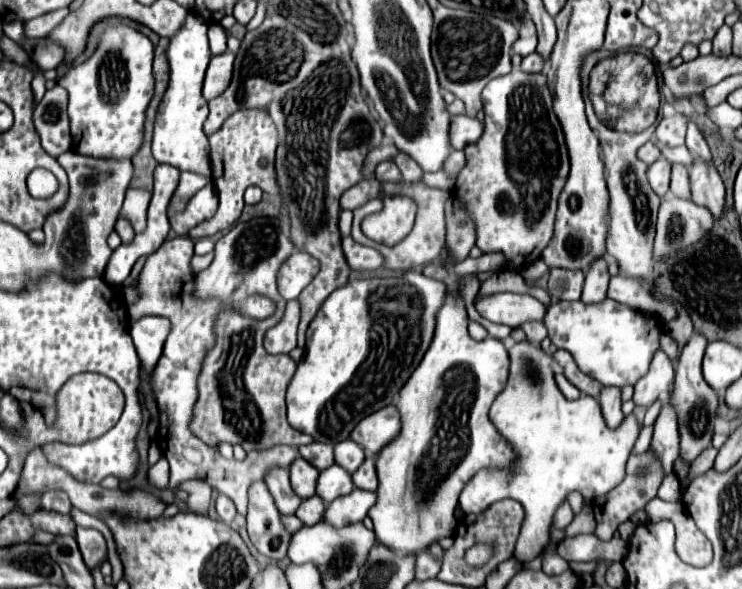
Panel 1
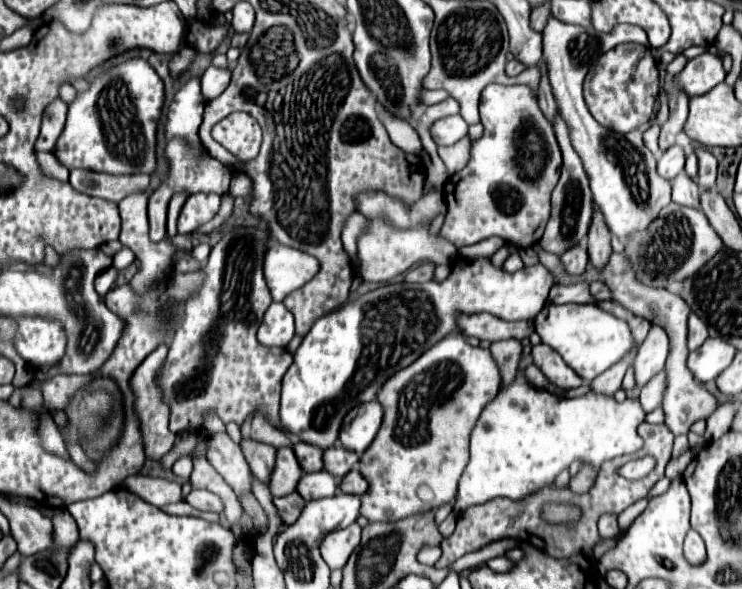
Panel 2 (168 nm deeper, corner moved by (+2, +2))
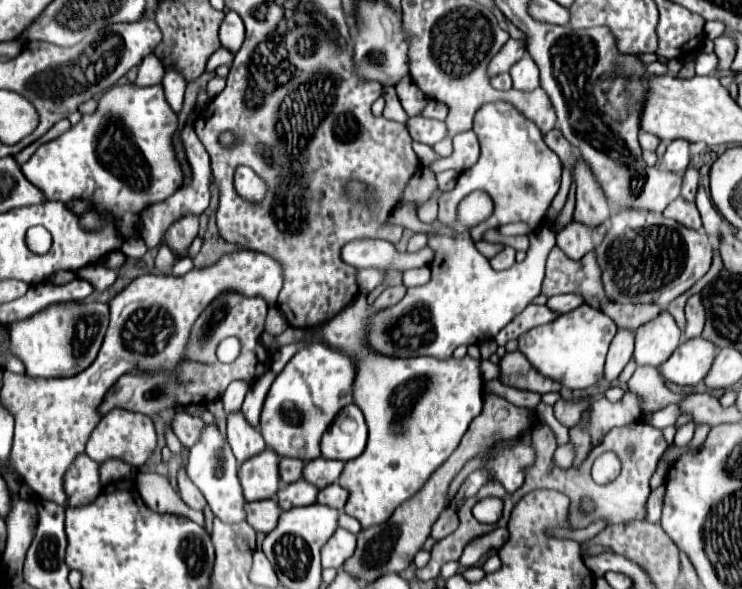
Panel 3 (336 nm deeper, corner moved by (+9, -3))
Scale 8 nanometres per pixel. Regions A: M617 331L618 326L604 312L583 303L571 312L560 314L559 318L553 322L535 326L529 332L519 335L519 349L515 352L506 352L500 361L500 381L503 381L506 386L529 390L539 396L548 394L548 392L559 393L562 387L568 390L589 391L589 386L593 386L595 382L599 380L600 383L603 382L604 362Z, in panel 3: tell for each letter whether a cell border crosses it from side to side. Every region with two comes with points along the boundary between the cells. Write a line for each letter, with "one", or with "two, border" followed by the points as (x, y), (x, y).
A: two, border (517, 349), (540, 373), (556, 380), (561, 387)

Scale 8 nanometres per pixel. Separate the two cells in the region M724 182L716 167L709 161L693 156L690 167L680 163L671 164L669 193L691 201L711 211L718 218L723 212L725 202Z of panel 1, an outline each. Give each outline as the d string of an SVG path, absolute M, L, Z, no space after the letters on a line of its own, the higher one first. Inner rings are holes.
M693 156L688 175L691 201L709 209L713 217L720 217L725 202L725 186L714 164Z
M680 163L671 164L670 195L683 199L691 198L688 170L688 167Z

